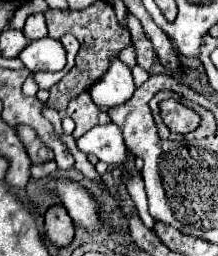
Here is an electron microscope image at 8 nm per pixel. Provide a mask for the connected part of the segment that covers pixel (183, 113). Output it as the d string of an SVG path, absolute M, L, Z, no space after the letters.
M175 100L161 102L161 118L171 132L179 132L179 134L195 130L201 120L197 112L193 112L191 108L187 108Z

